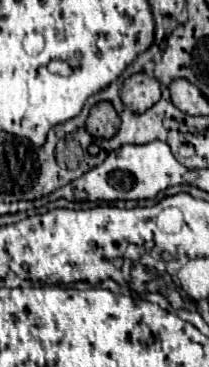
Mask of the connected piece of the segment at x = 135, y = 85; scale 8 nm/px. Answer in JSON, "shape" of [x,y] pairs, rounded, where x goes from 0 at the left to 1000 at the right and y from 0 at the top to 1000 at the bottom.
{"shape":[[[694,196],[617,207],[579,234],[589,283],[656,311],[742,289],[761,278],[761,267],[770,267],[761,218],[732,207],[703,207]]]}

